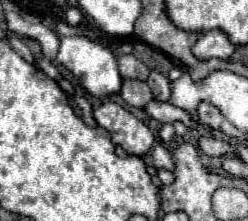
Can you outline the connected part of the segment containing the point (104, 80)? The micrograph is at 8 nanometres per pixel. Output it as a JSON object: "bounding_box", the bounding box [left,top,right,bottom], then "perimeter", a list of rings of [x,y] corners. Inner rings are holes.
{"bounding_box":[55,35,121,97],"perimeter":[[[75,35],[75,37],[61,37],[61,49],[55,59],[59,65],[63,65],[73,77],[79,79],[81,87],[87,89],[93,97],[107,97],[121,91],[121,75],[117,69],[115,53],[105,49],[101,43],[91,41],[87,37]]]}

